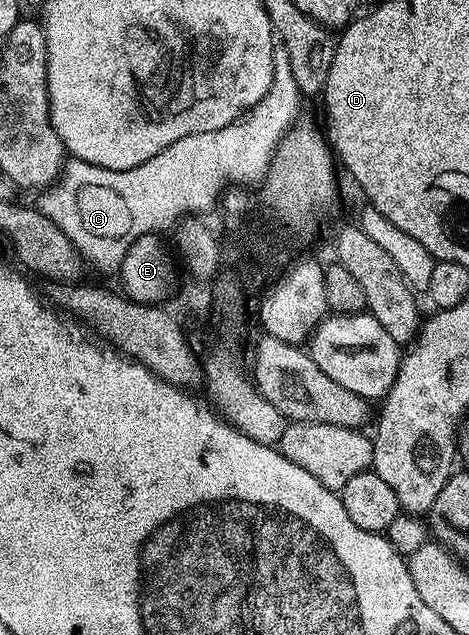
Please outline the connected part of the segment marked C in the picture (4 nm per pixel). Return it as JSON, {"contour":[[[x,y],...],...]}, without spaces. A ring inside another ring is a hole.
{"contour":[[[284,44],[275,46],[274,69],[269,93],[265,93],[265,97],[261,97],[261,101],[257,101],[257,105],[253,105],[253,109],[249,109],[242,119],[225,125],[225,129],[213,129],[213,133],[193,133],[189,137],[181,137],[181,141],[173,141],[169,149],[161,149],[157,157],[149,157],[149,161],[133,169],[105,169],[74,157],[68,158],[64,162],[61,178],[38,196],[37,208],[60,227],[90,266],[92,263],[95,267],[114,272],[121,267],[130,246],[142,235],[163,233],[166,227],[174,228],[186,216],[211,211],[222,200],[229,185],[258,184],[267,174],[279,142],[295,126],[300,118],[299,106],[305,102],[297,80],[293,78],[293,65],[289,64],[289,53]]]}

